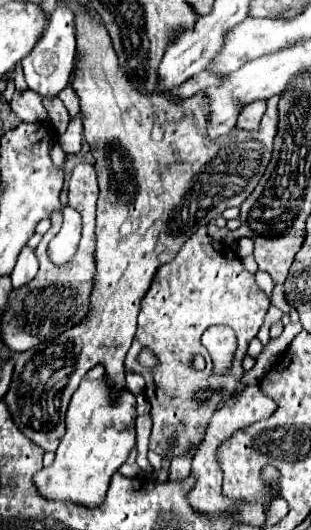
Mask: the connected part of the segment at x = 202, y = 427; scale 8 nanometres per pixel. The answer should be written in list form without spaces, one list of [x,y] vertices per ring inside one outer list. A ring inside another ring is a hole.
[[[200,226],[188,240],[182,244],[176,258],[158,268],[146,296],[140,302],[138,314],[138,332],[134,342],[126,354],[126,370],[142,374],[146,380],[146,398],[152,404],[152,434],[150,434],[150,450],[156,454],[170,454],[170,442],[174,446],[174,458],[182,454],[194,456],[198,452],[200,442],[204,440],[210,416],[218,406],[234,400],[246,388],[242,382],[244,368],[242,358],[246,356],[250,340],[258,334],[264,314],[270,306],[268,296],[256,286],[254,274],[246,272],[238,254],[226,246],[216,244],[208,238],[206,226]],[[210,324],[228,324],[236,330],[238,350],[232,364],[230,376],[210,376],[212,360],[208,351],[201,344],[201,336]],[[142,346],[148,346],[160,358],[160,366],[150,374],[150,370],[142,368],[136,362],[136,356]],[[201,355],[206,360],[204,370],[196,370],[190,366],[194,356]],[[152,382],[152,396],[150,396]],[[204,388],[220,389],[208,400],[198,402],[194,394]]]

